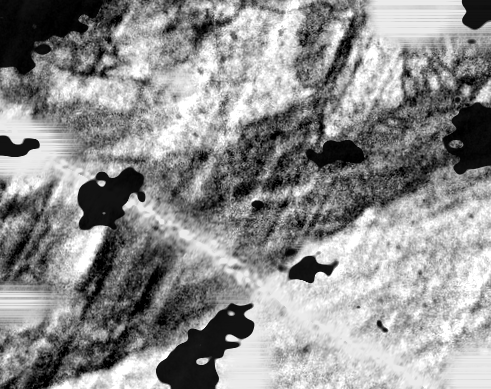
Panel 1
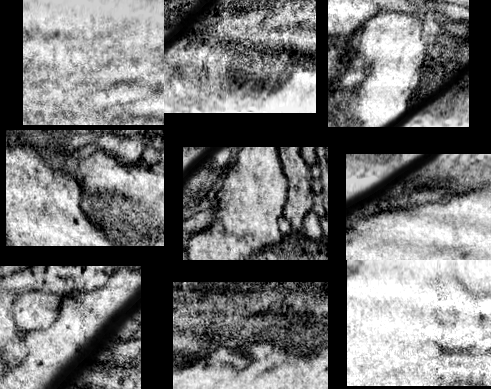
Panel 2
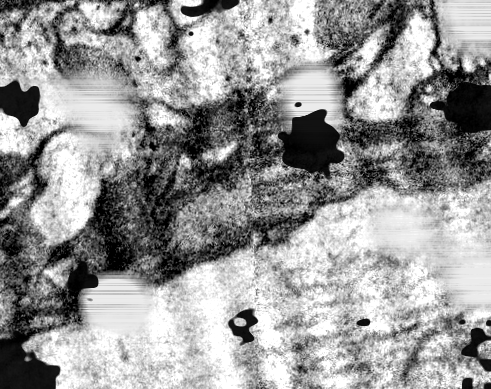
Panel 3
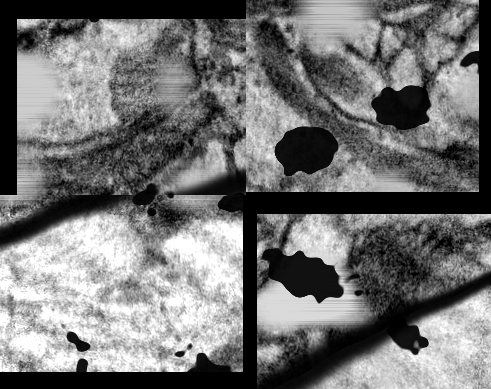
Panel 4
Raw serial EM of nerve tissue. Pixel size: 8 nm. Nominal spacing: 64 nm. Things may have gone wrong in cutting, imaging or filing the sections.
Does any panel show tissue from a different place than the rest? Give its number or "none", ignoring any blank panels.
none

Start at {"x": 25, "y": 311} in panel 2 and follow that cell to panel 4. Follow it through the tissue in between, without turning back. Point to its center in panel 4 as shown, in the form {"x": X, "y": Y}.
{"x": 435, "y": 47}

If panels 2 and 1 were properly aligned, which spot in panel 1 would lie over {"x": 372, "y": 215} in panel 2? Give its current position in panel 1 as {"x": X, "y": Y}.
{"x": 40, "y": 387}

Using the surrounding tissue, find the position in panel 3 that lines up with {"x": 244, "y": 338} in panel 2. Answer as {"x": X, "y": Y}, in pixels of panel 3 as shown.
{"x": 406, "y": 162}

